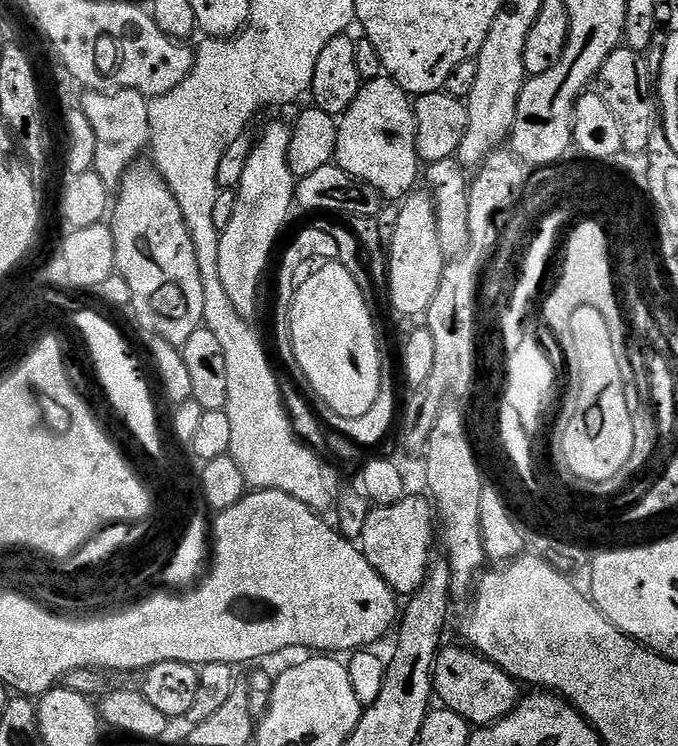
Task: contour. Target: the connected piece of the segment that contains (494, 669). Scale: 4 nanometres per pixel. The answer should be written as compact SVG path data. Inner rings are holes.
M441 647L433 670L433 686L439 703L457 712L463 720L472 726L496 724L509 716L522 699L521 689L517 681L505 674L497 664L490 662L475 650L467 647ZM517 688L517 689L516 689Z

